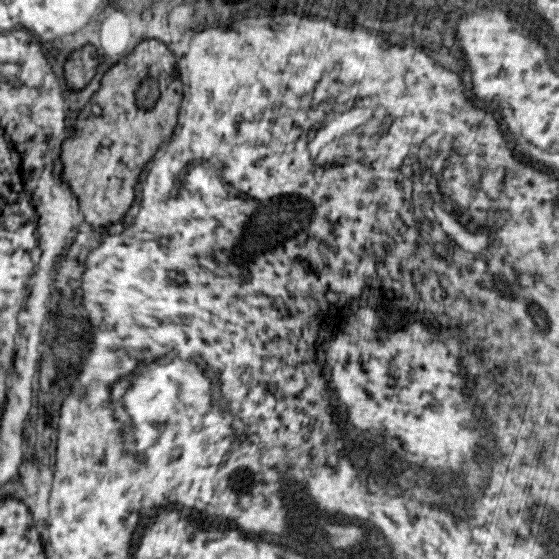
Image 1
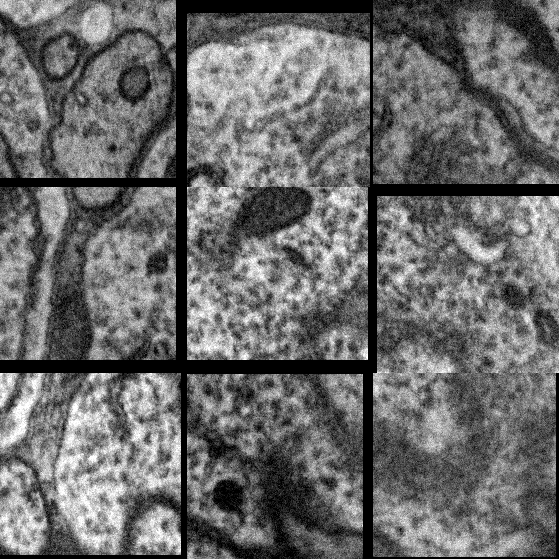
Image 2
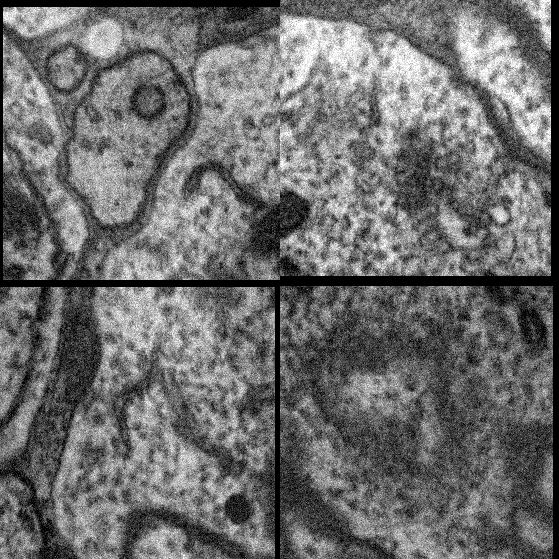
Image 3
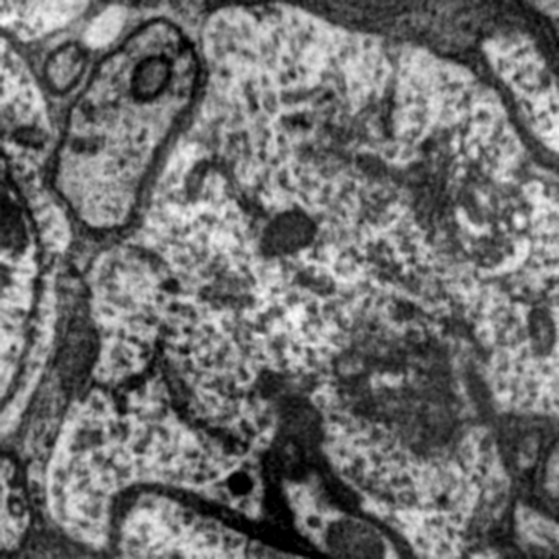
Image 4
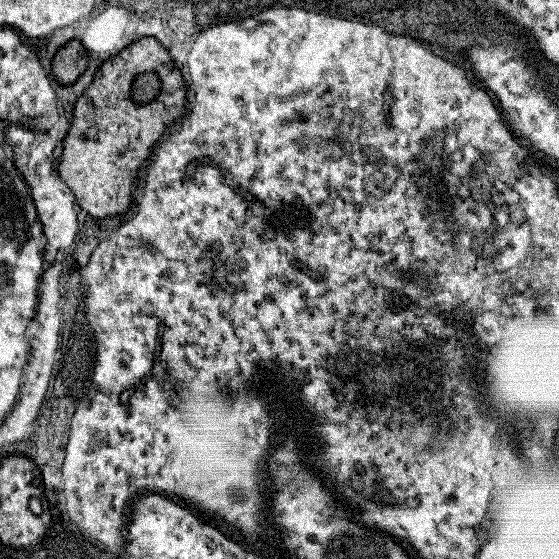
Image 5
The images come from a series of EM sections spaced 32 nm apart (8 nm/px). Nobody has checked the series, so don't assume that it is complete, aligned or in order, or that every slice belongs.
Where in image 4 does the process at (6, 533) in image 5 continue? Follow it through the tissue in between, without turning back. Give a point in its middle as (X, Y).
(0, 482)

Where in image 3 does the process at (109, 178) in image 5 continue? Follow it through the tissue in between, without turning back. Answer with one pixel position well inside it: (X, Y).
(111, 163)

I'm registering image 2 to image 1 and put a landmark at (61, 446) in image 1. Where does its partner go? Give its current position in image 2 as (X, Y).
(68, 426)

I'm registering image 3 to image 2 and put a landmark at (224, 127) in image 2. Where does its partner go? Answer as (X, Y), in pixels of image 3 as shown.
(232, 125)

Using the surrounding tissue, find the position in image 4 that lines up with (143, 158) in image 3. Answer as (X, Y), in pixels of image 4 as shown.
(140, 154)

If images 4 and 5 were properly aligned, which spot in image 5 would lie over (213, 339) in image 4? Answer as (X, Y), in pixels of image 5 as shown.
(210, 330)

